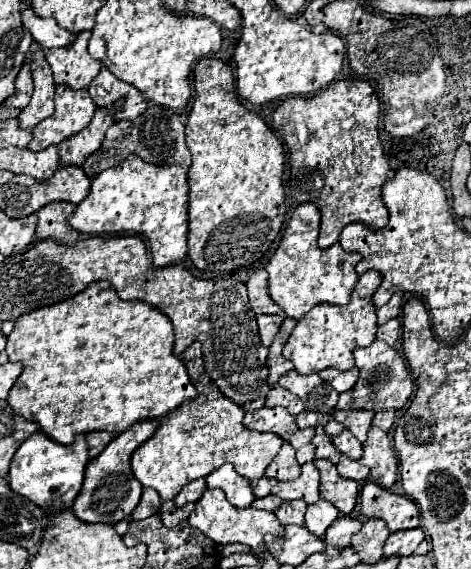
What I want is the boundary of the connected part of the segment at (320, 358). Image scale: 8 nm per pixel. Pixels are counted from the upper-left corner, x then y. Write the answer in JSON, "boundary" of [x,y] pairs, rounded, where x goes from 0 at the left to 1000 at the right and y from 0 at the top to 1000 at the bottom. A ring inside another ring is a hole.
{"boundary":[[[779,475],[762,485],[745,527],[732,538],[699,538],[699,534],[669,534],[648,555],[631,562],[605,612],[601,629],[618,633],[635,657],[677,654],[686,647],[715,647],[741,650],[754,643],[749,615],[758,608],[783,608],[796,598],[800,583],[800,541],[788,531],[792,513],[809,499],[809,482],[796,475]]]}

